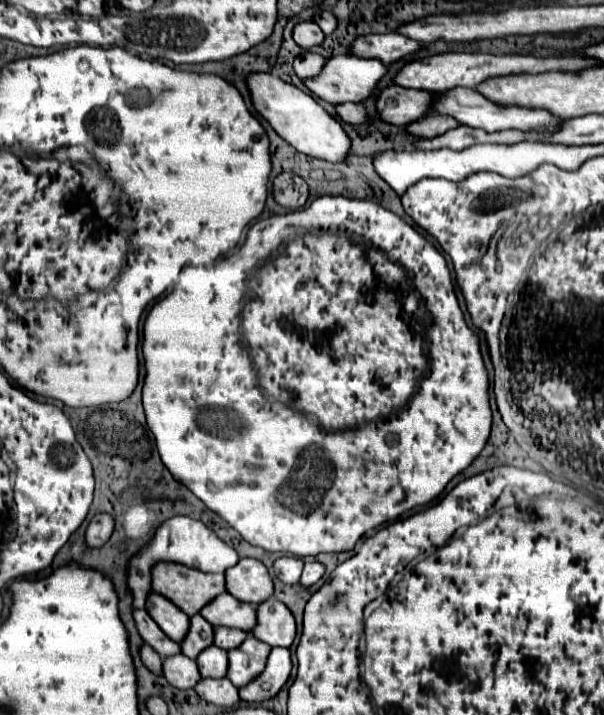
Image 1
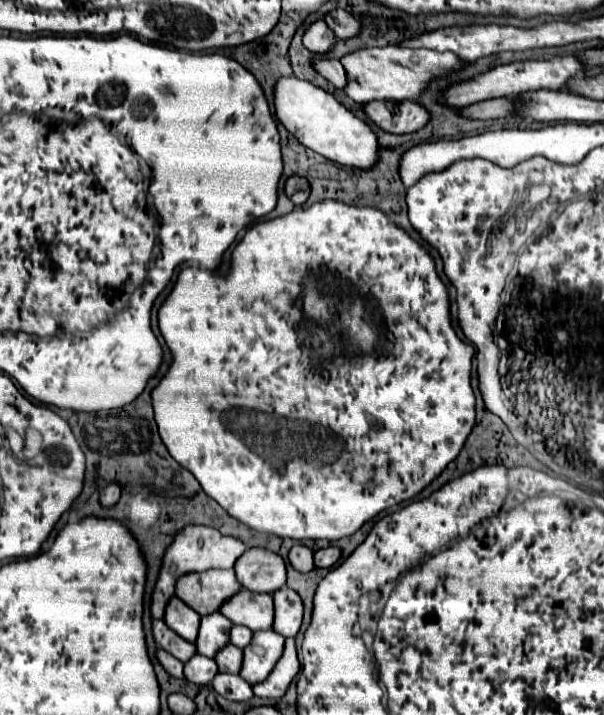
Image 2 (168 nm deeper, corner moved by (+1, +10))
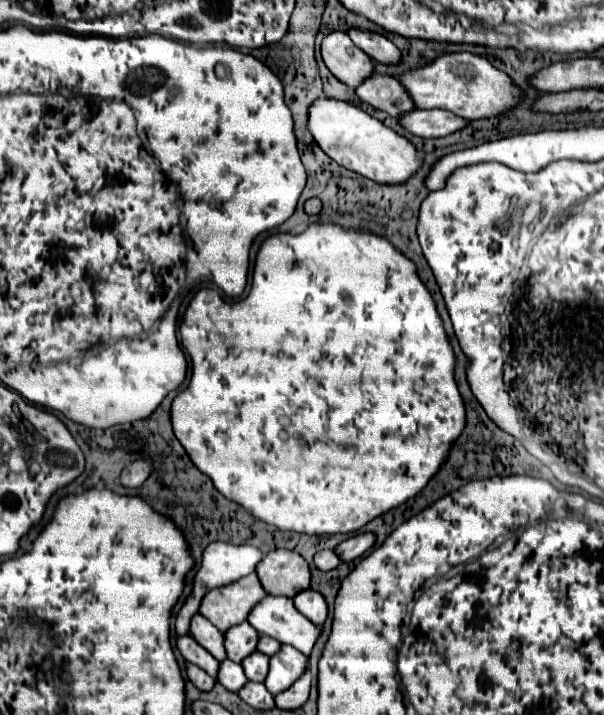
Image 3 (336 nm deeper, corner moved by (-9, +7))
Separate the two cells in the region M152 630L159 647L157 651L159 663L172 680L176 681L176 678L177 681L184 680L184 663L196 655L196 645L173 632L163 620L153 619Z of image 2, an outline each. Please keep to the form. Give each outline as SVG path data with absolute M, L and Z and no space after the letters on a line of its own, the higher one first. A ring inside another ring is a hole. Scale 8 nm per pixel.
M153 619L152 630L159 649L169 652L182 663L186 663L196 655L196 645L173 632L163 620Z
M158 649L157 656L159 659L159 663L163 666L164 670L172 677L172 680L180 681L185 679L184 675L184 663L175 658L169 652L165 652L162 649Z

